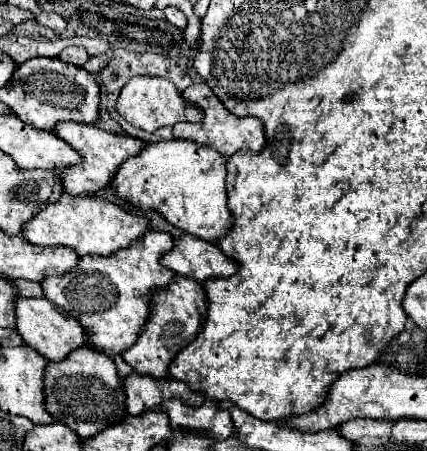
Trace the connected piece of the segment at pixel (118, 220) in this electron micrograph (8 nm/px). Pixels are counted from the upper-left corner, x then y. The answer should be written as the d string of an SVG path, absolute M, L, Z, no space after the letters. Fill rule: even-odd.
M61 193L55 203L47 205L23 225L23 237L35 245L73 247L79 255L113 255L143 237L147 229L151 229L151 221L145 215L129 213L113 201L93 195Z

